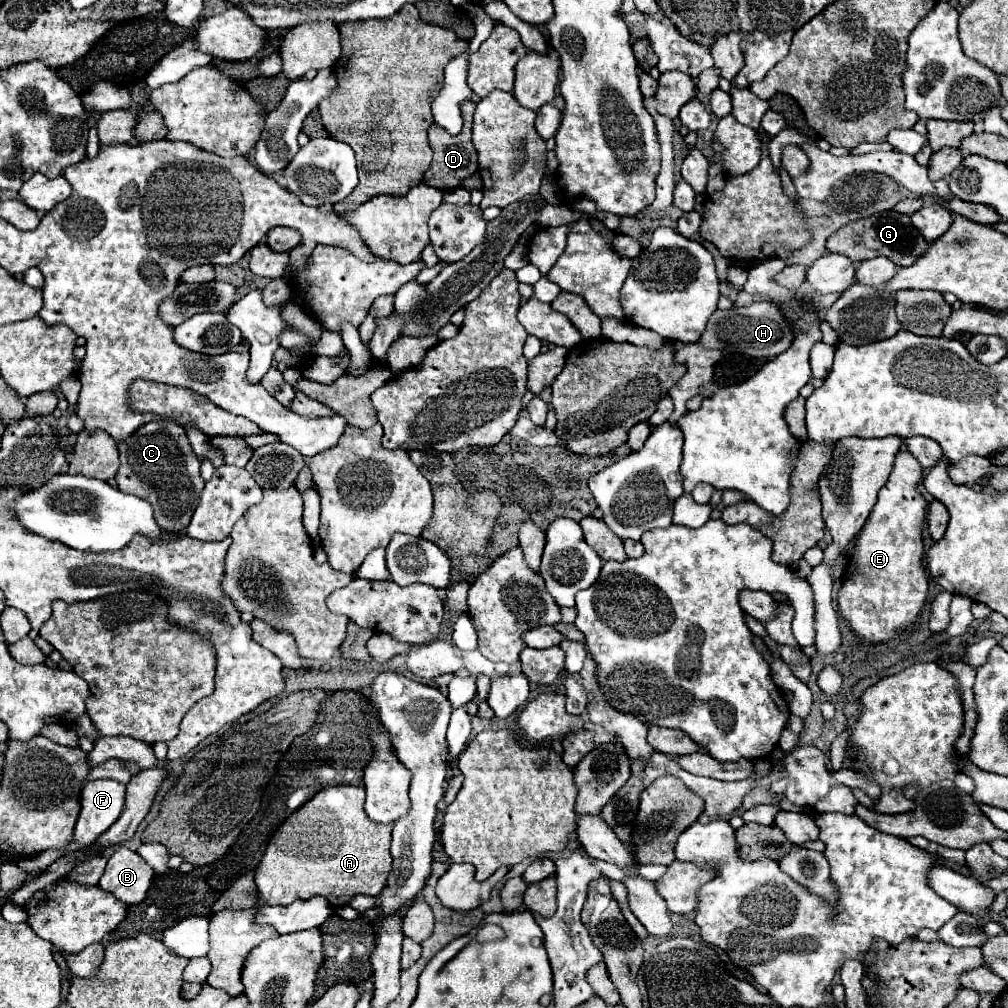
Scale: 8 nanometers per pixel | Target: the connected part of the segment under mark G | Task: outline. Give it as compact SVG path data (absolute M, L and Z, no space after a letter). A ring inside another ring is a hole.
M895 210L881 212L881 214L875 214L873 218L861 218L851 224L845 224L837 232L833 232L827 240L829 252L845 254L853 262L861 262L861 260L875 258L875 256L885 256L899 266L911 266L919 256L923 256L923 252L927 252L927 248L929 248L929 242L923 240L923 236L915 230L909 216L899 214Z

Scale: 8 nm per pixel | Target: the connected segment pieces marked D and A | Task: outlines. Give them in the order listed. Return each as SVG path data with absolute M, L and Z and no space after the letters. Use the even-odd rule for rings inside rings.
M465 100L461 104L461 116L463 116L463 130L457 136L451 136L447 130L441 126L431 126L429 128L429 144L433 148L433 162L431 168L425 172L425 184L437 188L437 190L451 190L461 184L461 180L469 178L479 170L477 162L477 152L471 144L471 124L473 124L473 112L475 112L475 102Z
M327 786L319 790L309 802L295 810L271 836L255 872L257 890L267 904L287 906L299 898L307 900L313 896L323 896L331 908L341 908L351 902L357 894L377 896L387 882L391 872L391 830L393 824L373 822L365 810L365 792L359 786Z

